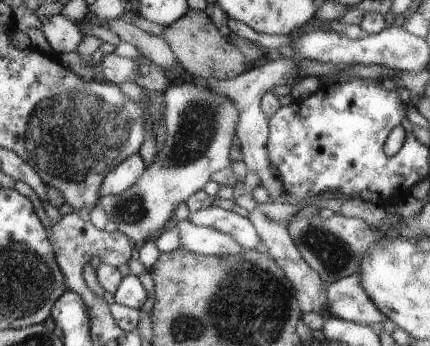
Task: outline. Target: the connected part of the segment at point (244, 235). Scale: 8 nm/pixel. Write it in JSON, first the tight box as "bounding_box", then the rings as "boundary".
{"bounding_box":[187,205,259,251],"boundary":[[[213,205],[190,212],[187,220],[195,226],[204,226],[232,234],[232,237],[243,245],[244,250],[250,251],[259,245],[259,235],[252,222],[231,210]]]}

